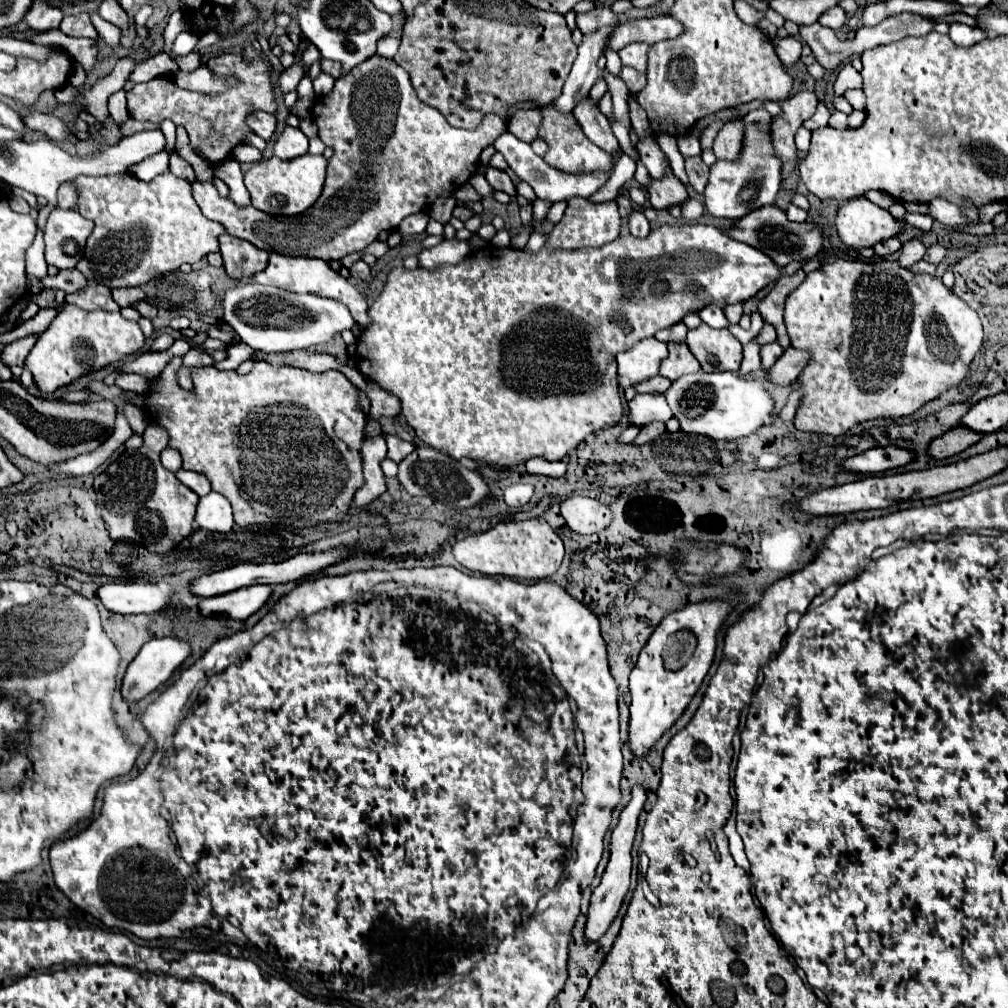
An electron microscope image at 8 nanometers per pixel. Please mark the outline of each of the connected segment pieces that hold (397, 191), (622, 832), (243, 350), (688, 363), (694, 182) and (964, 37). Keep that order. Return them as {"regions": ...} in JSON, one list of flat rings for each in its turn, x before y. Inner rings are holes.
{"regions":[[[373,56,361,62,349,76,337,78,333,90,319,98,313,106,313,120,319,122,319,138,333,148,333,158,327,166,327,180,317,202,299,216,271,216,253,206,239,208,229,198,221,198,213,180,191,184,193,198,199,204,201,212,215,222,221,222,231,236,243,238,255,244,261,250,277,252,283,256,305,256,321,260,341,260,351,252,361,252,367,248,379,232,395,230,403,218,427,210,439,196,453,194,459,186,469,182,477,172,479,154,483,148,491,146,501,132,507,130,507,124,499,116,487,116,479,128,457,130,445,124,445,118,427,104,417,100,413,86,409,84,409,74,397,66,393,60],[379,78,383,80,379,84]],[[635,786,633,788,633,798,631,802,625,806,625,810,621,812,621,818,619,818,619,824,617,828,613,830,611,834,611,858,609,858,609,864,605,868,605,874,603,874,603,880,601,884,593,890,593,896,591,896,591,904,589,904,589,914,587,914,587,922,585,922,585,930,583,930,583,936,585,936,585,942,599,942,603,938,603,934,607,932,609,924,613,922,613,918,617,916,621,904,623,904,623,898,629,890,629,874,631,874,631,848,633,848,633,840,635,840,635,830,637,830,637,818,643,810,643,802,645,802,645,790,641,786]],[[241,342,241,344,237,344,237,346,231,346,227,352,229,352,229,358,223,360,223,362,215,362,213,368,217,368,217,370,235,370,241,362,249,360,249,356,251,356,255,350,251,350,245,342]],[[669,342,667,346,669,346,669,356,661,362,661,370,659,370,661,376,673,382,685,374,695,374,697,370,701,370,697,358,689,352,685,342]],[[695,156,695,158,685,160,685,170,689,176,689,184,701,194,709,178,709,166,701,160,701,156]],[[951,24,949,36,957,46,973,46,973,44,987,38,987,34,983,30,971,28,971,26,965,26,965,24]]]}

